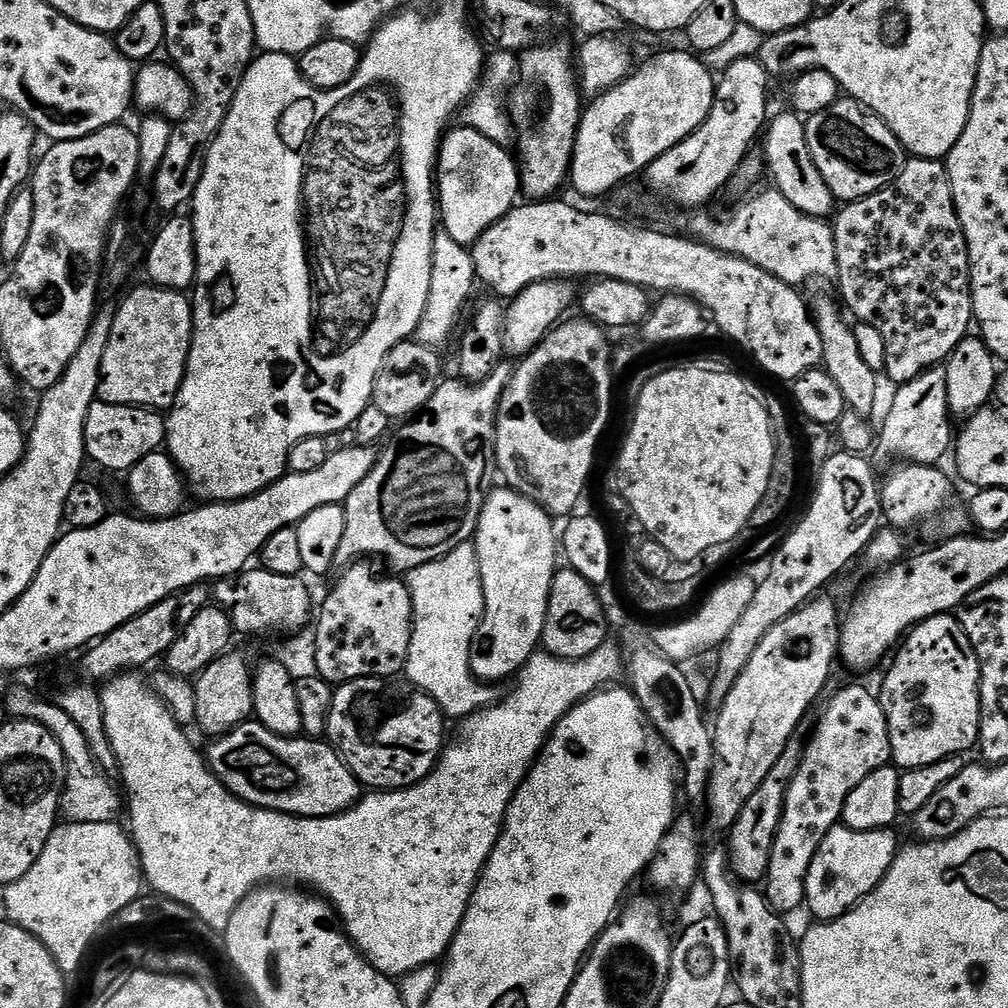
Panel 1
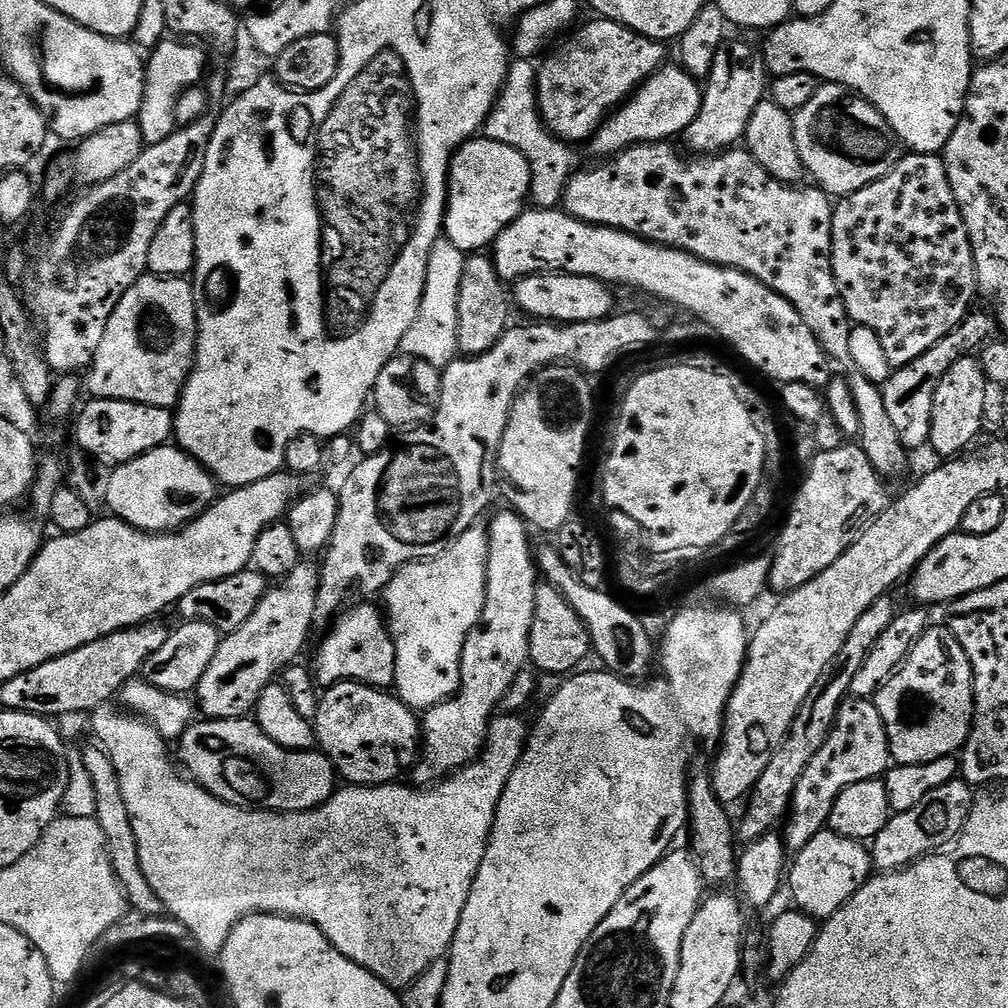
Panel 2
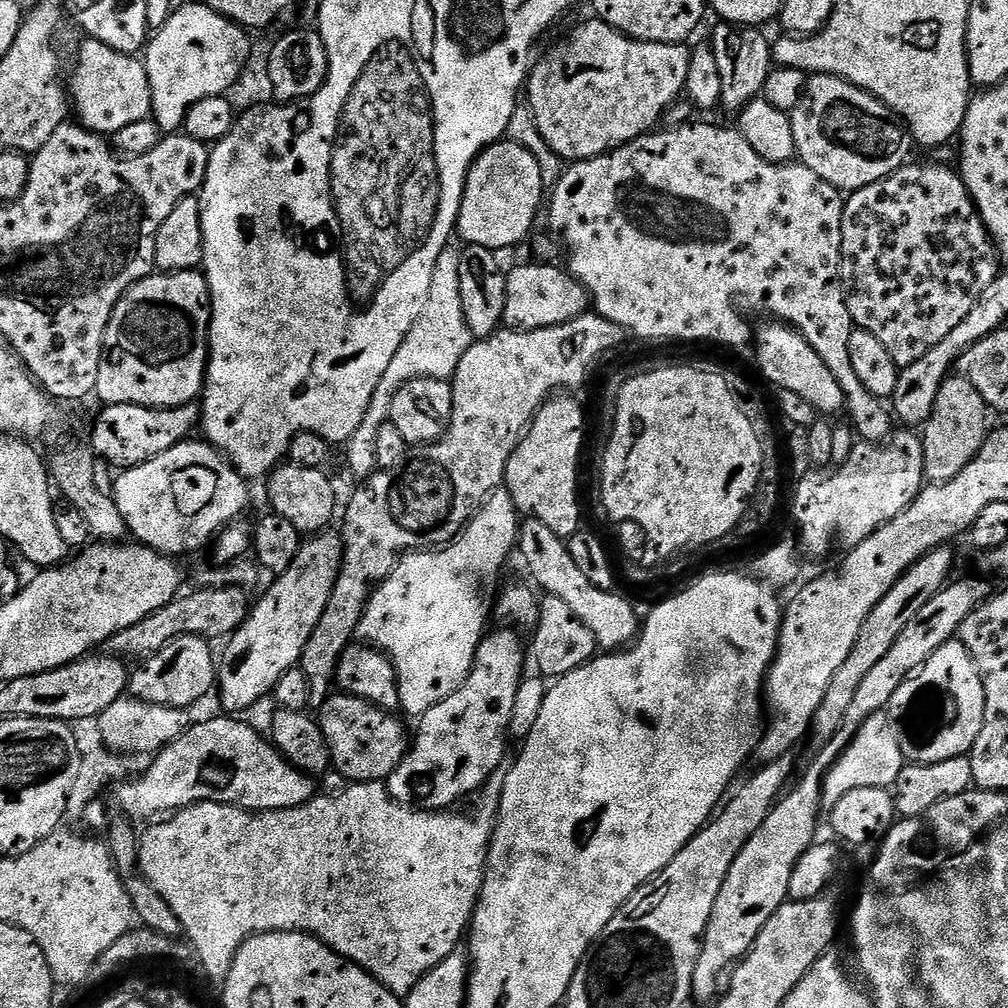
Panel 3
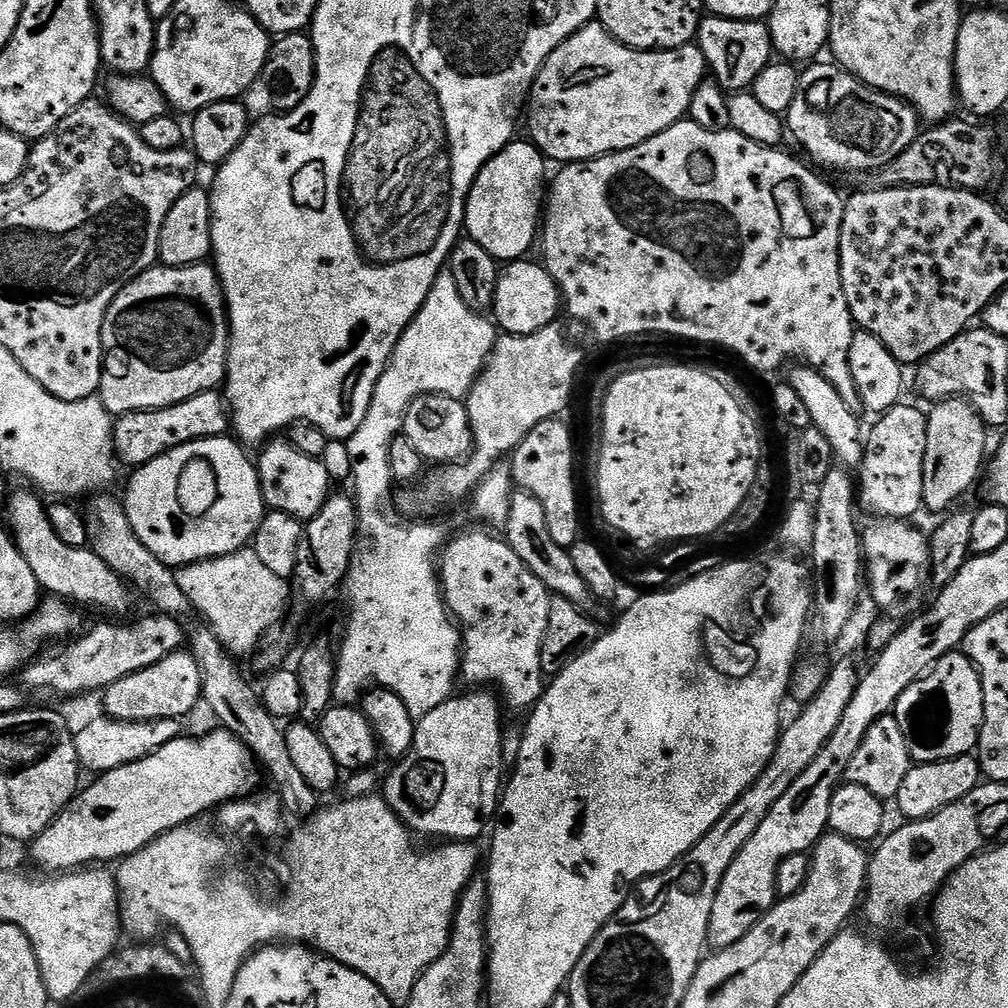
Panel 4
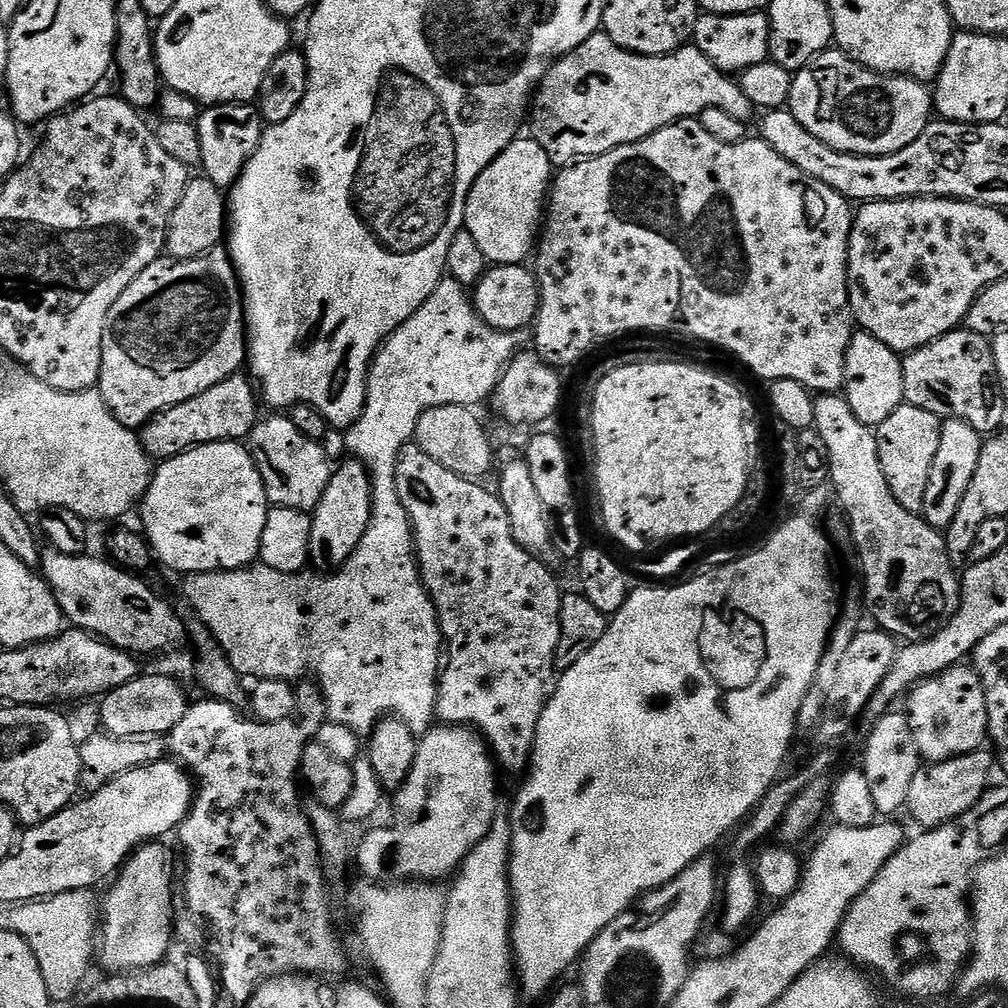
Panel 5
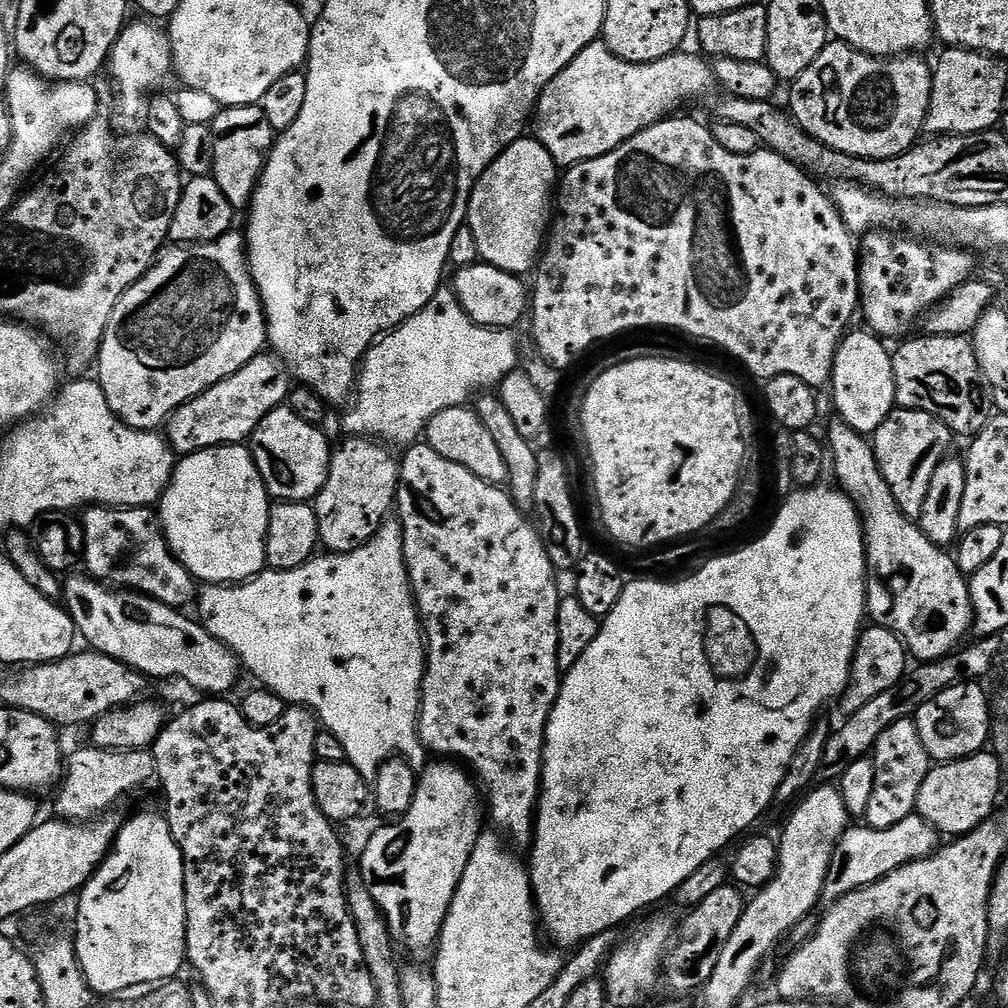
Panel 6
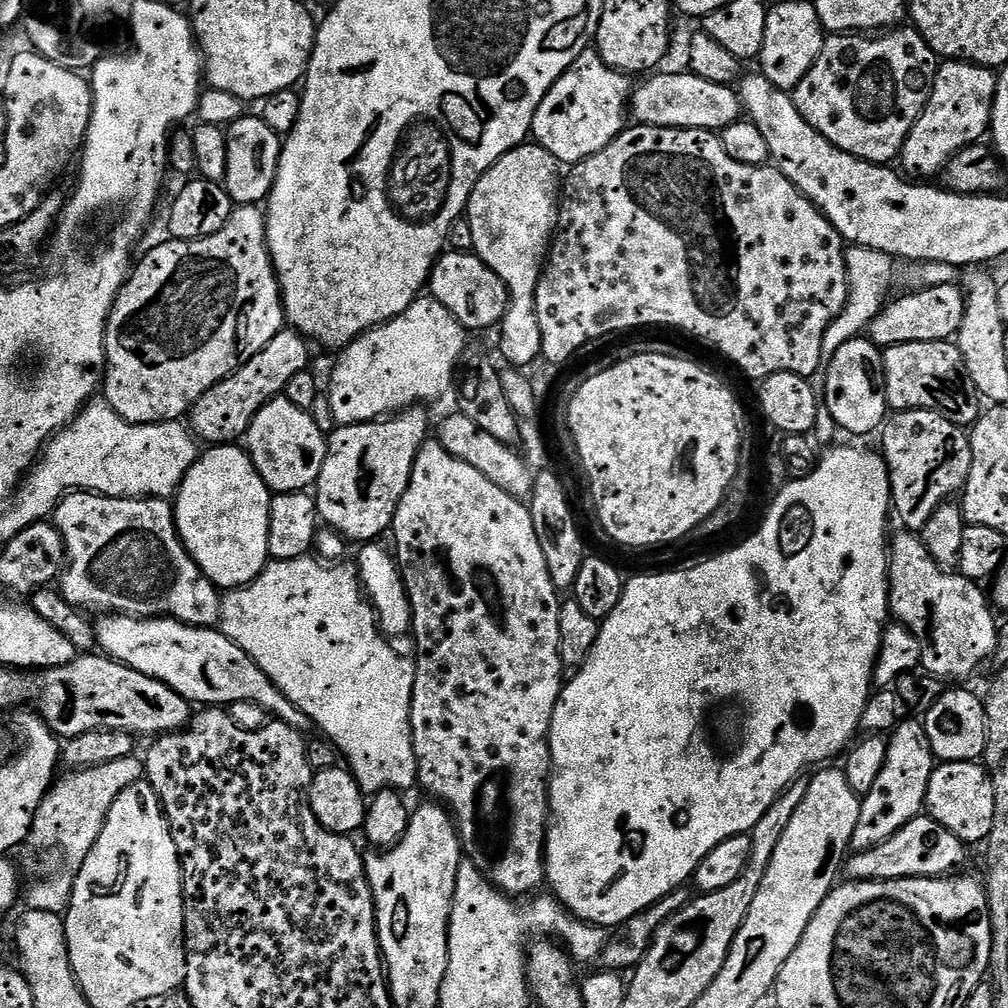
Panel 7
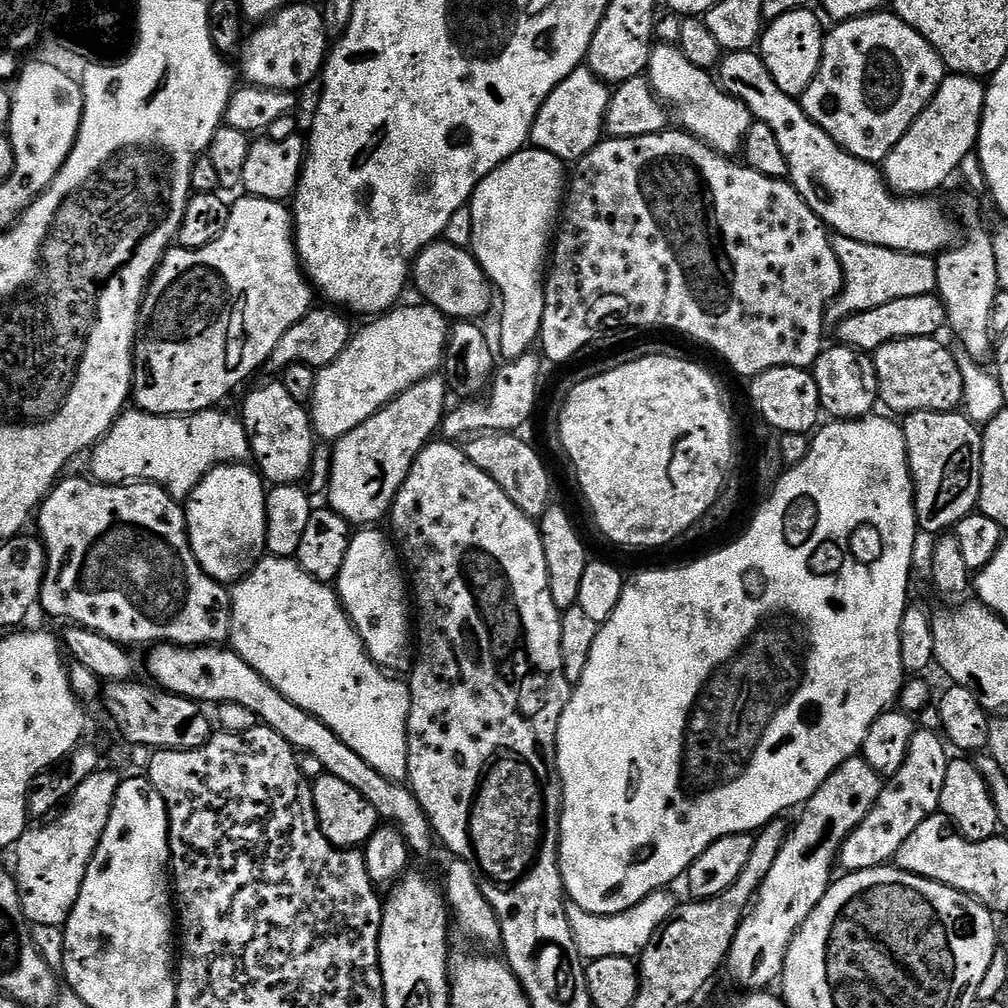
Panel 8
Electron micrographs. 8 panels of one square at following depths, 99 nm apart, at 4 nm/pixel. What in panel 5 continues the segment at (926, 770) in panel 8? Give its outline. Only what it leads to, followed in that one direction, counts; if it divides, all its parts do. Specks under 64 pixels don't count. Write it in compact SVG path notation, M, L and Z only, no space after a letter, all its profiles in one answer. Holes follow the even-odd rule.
M889 710L875 721L876 725L868 736L868 745L864 748L862 763L862 770L874 790L877 813L884 818L895 817L892 815L907 805L914 774L918 774L922 766L918 742L914 742L914 730L910 730L907 715L903 711L896 711Z

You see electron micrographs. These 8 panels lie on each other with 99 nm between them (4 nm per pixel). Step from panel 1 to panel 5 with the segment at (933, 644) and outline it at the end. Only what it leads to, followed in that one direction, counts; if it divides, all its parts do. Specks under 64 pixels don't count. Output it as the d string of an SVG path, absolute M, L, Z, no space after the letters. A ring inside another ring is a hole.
M975 667L947 668L929 680L922 680L911 689L907 700L906 715L910 730L914 730L914 742L918 742L918 750L925 761L949 760L978 752L983 745L980 743L988 740L986 694Z

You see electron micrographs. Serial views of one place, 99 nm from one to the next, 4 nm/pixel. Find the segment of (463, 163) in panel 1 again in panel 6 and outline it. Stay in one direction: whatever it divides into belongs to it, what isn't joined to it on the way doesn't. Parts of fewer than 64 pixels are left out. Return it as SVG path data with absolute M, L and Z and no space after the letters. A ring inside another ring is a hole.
M521 138L505 148L500 157L481 174L476 185L472 187L472 196L468 199L466 226L474 234L474 242L478 242L478 254L483 263L498 270L512 272L518 277L523 277L524 272L531 273L535 269L550 227L550 213L554 208L554 189L558 184L556 171L558 165L546 150L546 146L542 146L535 138Z

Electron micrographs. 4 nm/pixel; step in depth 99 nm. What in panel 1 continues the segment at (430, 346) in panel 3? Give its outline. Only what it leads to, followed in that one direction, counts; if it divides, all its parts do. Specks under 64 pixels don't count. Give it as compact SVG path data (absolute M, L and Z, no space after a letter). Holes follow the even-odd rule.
M437 231L432 243L432 269L430 270L430 298L426 298L426 310L416 327L415 339L429 346L441 346L452 336L452 331L461 323L460 311L472 296L472 284L477 283L476 267L471 251L465 245L454 242L450 234Z

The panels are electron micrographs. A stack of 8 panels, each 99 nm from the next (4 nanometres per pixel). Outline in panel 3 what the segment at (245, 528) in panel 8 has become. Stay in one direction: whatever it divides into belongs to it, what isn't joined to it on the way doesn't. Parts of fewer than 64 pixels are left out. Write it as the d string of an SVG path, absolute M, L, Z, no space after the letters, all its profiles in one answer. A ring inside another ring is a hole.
M200 438L183 440L178 446L170 446L166 454L158 454L158 458L150 458L150 462L123 469L117 476L120 477L116 480L114 497L127 531L132 536L136 535L133 537L147 548L173 558L196 552L207 544L209 547L213 538L219 536L229 524L241 519L240 515L248 504L249 481L228 463L219 448Z

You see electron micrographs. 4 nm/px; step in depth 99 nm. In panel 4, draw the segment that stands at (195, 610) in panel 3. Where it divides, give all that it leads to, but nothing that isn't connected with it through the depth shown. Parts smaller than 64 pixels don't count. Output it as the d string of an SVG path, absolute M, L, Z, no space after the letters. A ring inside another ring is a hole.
M153 615L144 616L141 620L134 621L133 624L120 624L124 622L96 624L88 633L85 631L59 646L52 646L41 651L39 655L24 664L19 673L19 676L21 675L19 683L22 685L23 691L28 694L49 692L52 696L80 696L83 692L96 691L99 693L101 690L109 688L114 682L118 682L130 674L138 674L138 670L146 670L146 666L154 666L154 662L162 662L162 658L181 651L186 644L186 628L180 625L183 623L174 616Z

